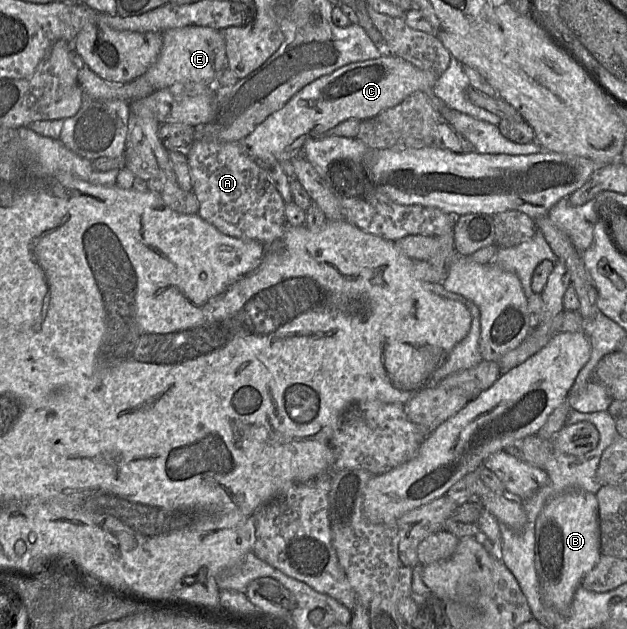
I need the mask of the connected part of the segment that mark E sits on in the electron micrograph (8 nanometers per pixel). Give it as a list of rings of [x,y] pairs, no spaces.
[[[186,26],[162,33],[163,46],[159,57],[145,74],[127,83],[110,83],[96,75],[87,65],[78,71],[78,83],[83,95],[100,100],[125,99],[132,101],[146,97],[157,90],[175,85],[201,84],[213,86],[220,72],[226,68],[226,43],[218,29],[204,26]]]

